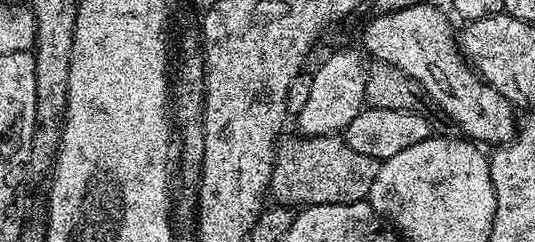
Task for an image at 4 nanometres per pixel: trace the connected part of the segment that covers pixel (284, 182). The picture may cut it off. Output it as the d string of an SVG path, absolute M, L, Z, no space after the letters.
M337 135L296 136L290 141L282 140L275 149L269 193L276 204L290 207L346 205L368 198L371 183L375 183L375 175L379 175L380 161L351 151L349 144Z

